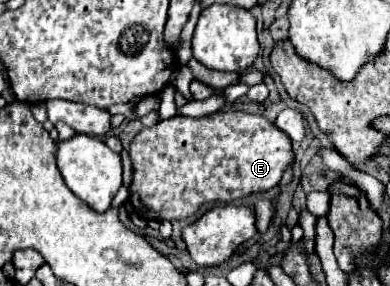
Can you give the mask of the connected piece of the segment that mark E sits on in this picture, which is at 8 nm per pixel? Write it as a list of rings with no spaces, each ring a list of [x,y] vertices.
[[[216,111],[200,119],[174,115],[166,121],[158,121],[154,127],[142,129],[132,139],[128,153],[134,167],[130,203],[146,221],[186,219],[204,203],[244,203],[254,195],[274,189],[288,165],[294,161],[294,149],[284,131],[262,115],[242,111]]]

